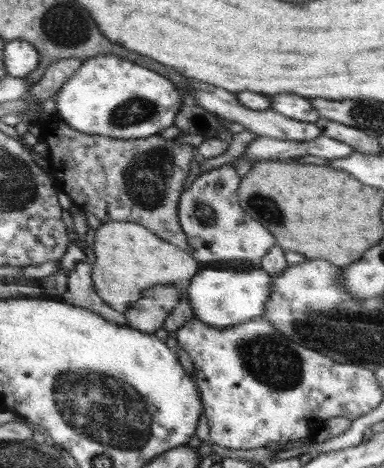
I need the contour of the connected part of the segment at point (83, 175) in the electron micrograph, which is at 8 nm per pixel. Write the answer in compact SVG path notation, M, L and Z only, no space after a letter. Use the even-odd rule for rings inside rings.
M58 126L56 142L47 140L54 176L62 184L62 192L68 194L71 202L82 210L92 212L102 223L135 222L145 226L158 235L158 238L181 247L189 248L189 241L180 223L180 194L184 178L190 174L190 160L194 156L194 146L174 143L172 139L164 139L158 134L152 137L136 139L110 138L99 134L84 134L69 126Z

